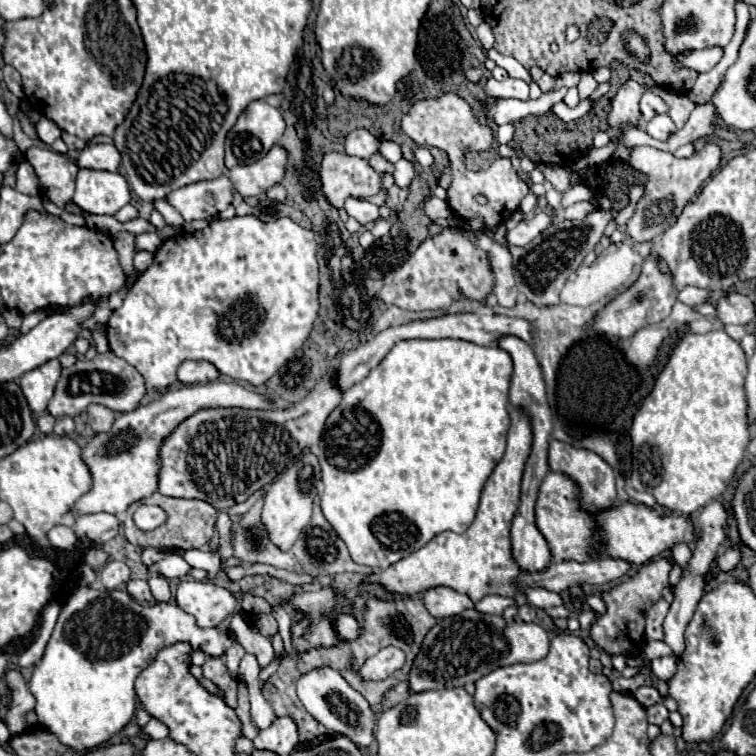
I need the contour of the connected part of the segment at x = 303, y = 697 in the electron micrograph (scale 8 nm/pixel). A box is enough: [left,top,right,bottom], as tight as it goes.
[298,666,376,746]

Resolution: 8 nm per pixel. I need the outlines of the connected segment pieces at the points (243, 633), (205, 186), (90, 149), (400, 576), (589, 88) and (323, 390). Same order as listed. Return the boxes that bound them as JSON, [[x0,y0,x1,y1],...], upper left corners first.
[[230,612,274,666],[166,176,234,220],[78,144,120,172],[372,406,564,608],[578,72,598,100],[158,366,342,510]]

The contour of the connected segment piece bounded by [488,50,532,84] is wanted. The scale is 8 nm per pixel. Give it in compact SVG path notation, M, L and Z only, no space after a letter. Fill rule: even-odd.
M494 50L488 52L488 58L492 58L498 66L502 66L512 78L520 78L520 80L526 80L528 84L532 84L532 76L530 76L530 72L528 72L522 64L518 64L514 58L510 58L510 56L502 56L502 54L494 52Z

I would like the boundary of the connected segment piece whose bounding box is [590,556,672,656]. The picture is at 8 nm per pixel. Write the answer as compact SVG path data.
M656 556L654 560L646 562L636 574L634 578L622 582L620 586L612 588L608 594L602 596L604 604L606 604L606 614L598 616L598 620L592 624L590 634L592 640L604 648L608 654L616 656L616 654L638 654L642 650L644 644L644 612L662 598L662 588L668 584L668 574L672 570L672 558L670 556Z

